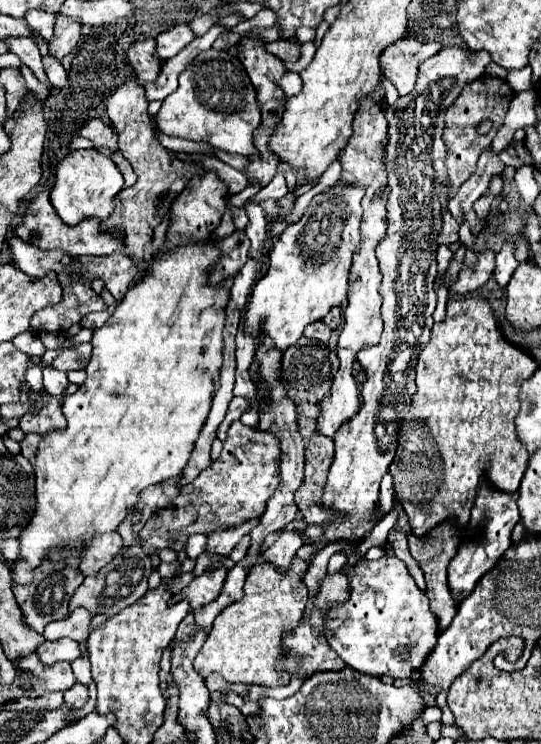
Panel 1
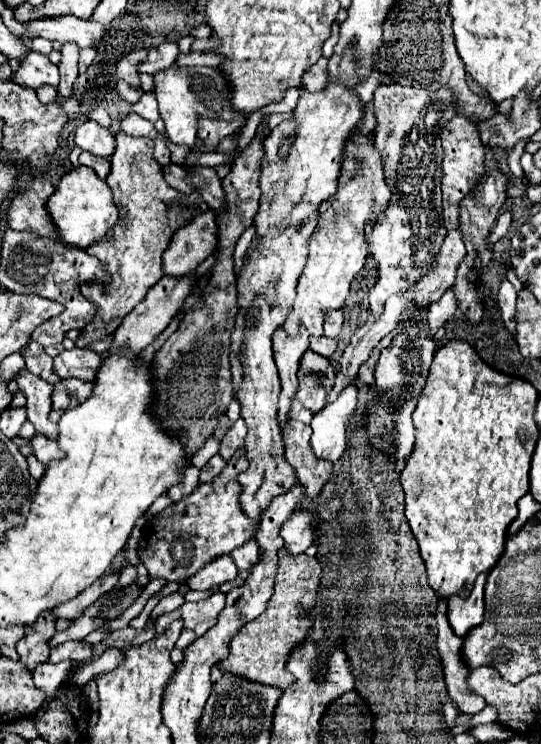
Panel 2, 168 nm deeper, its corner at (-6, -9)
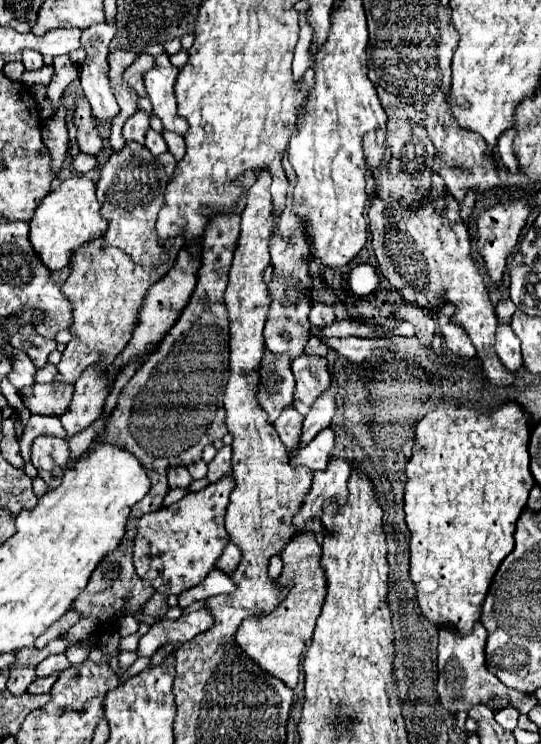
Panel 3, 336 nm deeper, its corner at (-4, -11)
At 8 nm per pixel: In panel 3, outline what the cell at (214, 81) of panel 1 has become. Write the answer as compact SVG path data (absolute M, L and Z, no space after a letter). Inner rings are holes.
M166 54L156 56L156 64L152 70L144 74L144 86L148 98L152 102L154 114L162 120L166 130L172 130L180 136L186 134L188 124L182 116L178 116L174 85L178 76L178 68L170 64Z

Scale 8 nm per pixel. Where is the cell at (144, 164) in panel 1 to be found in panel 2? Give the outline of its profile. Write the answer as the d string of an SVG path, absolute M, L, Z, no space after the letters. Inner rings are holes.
M124 132L116 134L116 150L110 158L112 170L106 182L114 194L116 206L120 206L122 210L120 216L122 224L114 226L112 242L96 242L88 246L94 248L88 254L100 258L108 266L112 280L110 284L92 282L88 286L82 286L84 296L96 302L98 312L94 320L88 324L88 328L82 330L82 338L76 340L76 346L80 348L86 348L92 340L98 340L120 326L122 318L140 302L140 298L144 298L148 286L152 286L152 282L160 278L162 254L168 248L172 234L180 226L186 226L196 216L196 212L208 210L206 202L198 196L198 192L182 194L166 184L164 172L160 164L154 160L152 152L154 152L154 140L132 138ZM102 290L106 290L108 294L102 294Z

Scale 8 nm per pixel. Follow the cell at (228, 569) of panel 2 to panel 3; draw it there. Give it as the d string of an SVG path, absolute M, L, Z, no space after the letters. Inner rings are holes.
M214 568L214 572L210 572L210 576L206 576L206 580L202 580L202 584L198 584L178 596L178 606L184 610L186 606L190 606L196 600L204 600L204 598L216 596L216 594L226 594L232 590L234 590L234 582L230 580L230 576Z

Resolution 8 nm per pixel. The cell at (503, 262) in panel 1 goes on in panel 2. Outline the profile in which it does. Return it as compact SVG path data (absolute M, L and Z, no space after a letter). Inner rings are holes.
M502 280L500 284L500 292L498 292L498 308L500 308L500 314L502 314L502 320L506 324L506 328L510 330L510 334L514 334L514 312L516 312L516 290L514 286L508 282L508 280Z

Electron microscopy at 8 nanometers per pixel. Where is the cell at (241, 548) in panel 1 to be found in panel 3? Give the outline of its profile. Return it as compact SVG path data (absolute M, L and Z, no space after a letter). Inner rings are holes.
M230 542L230 544L224 548L222 556L218 558L216 568L218 568L218 570L222 570L222 572L226 572L226 574L230 574L230 572L234 572L234 568L238 566L238 560L240 560L238 546L234 546L234 544Z

